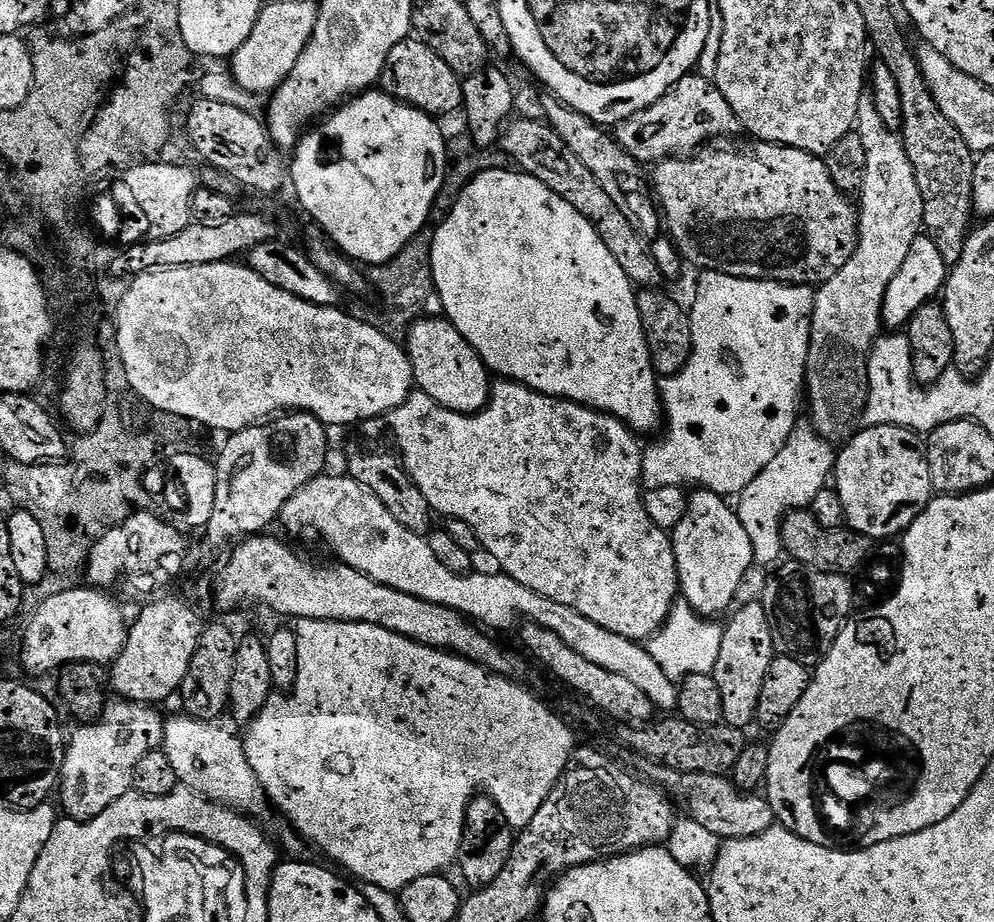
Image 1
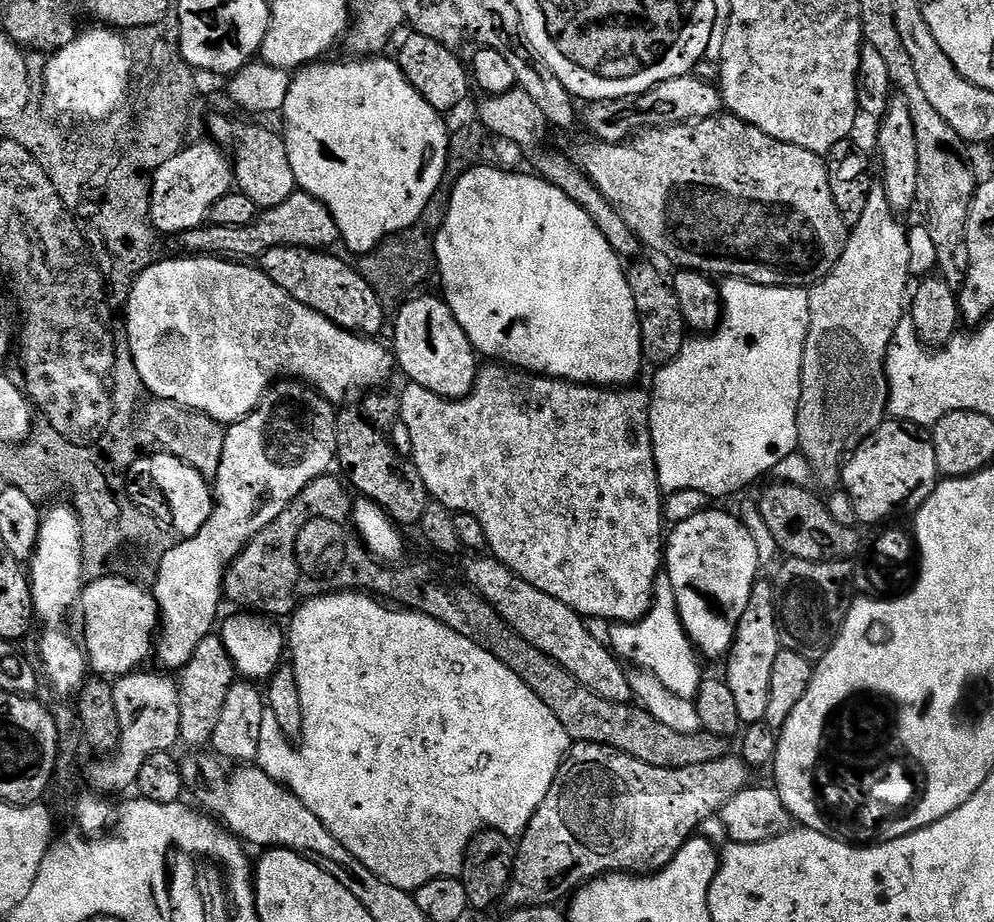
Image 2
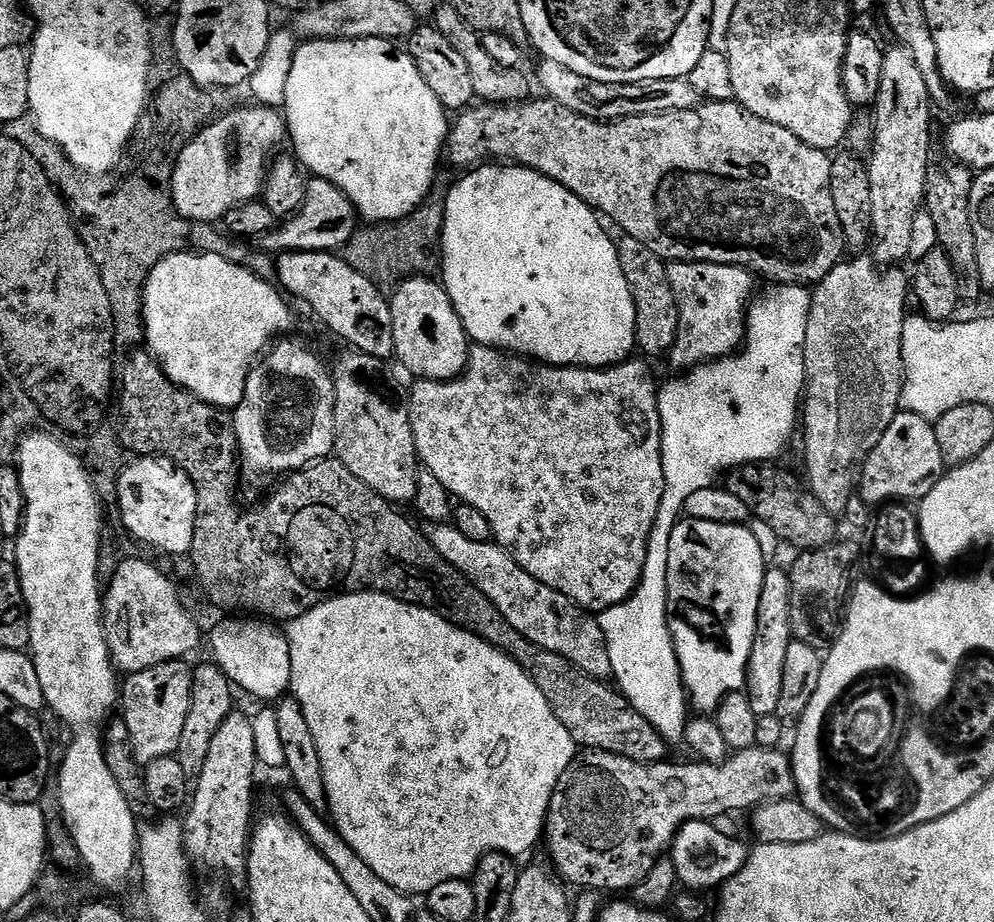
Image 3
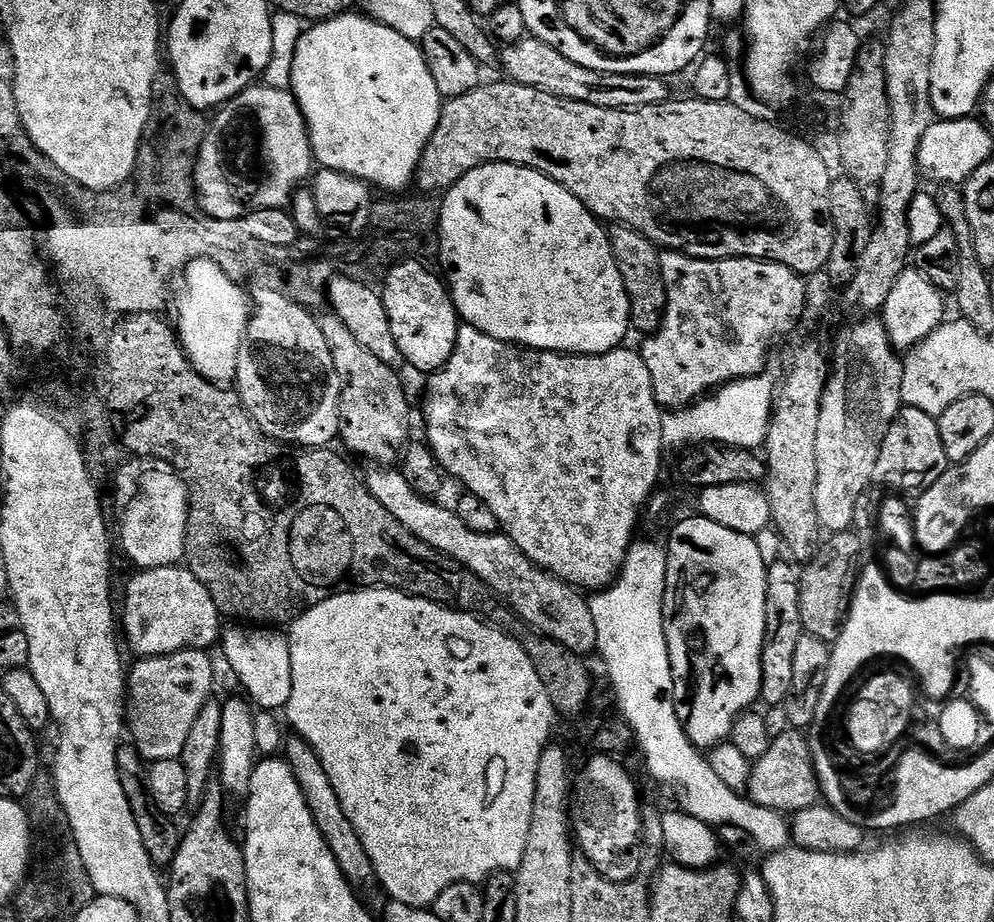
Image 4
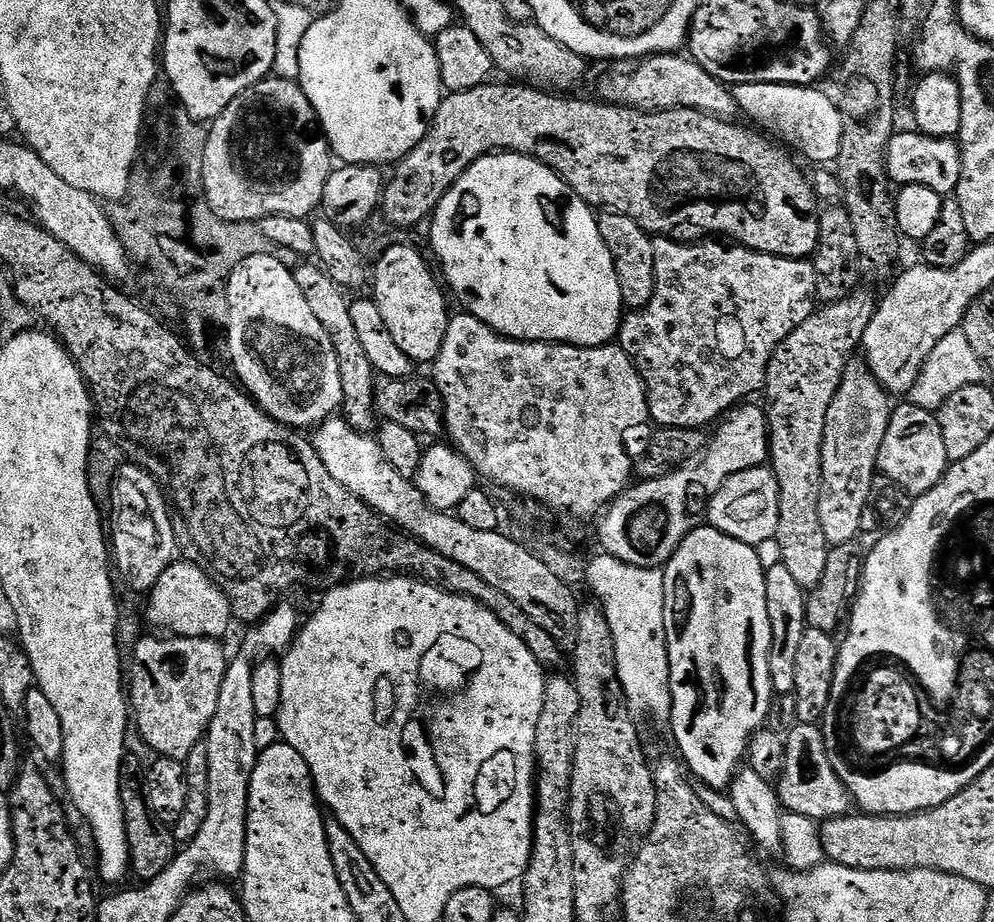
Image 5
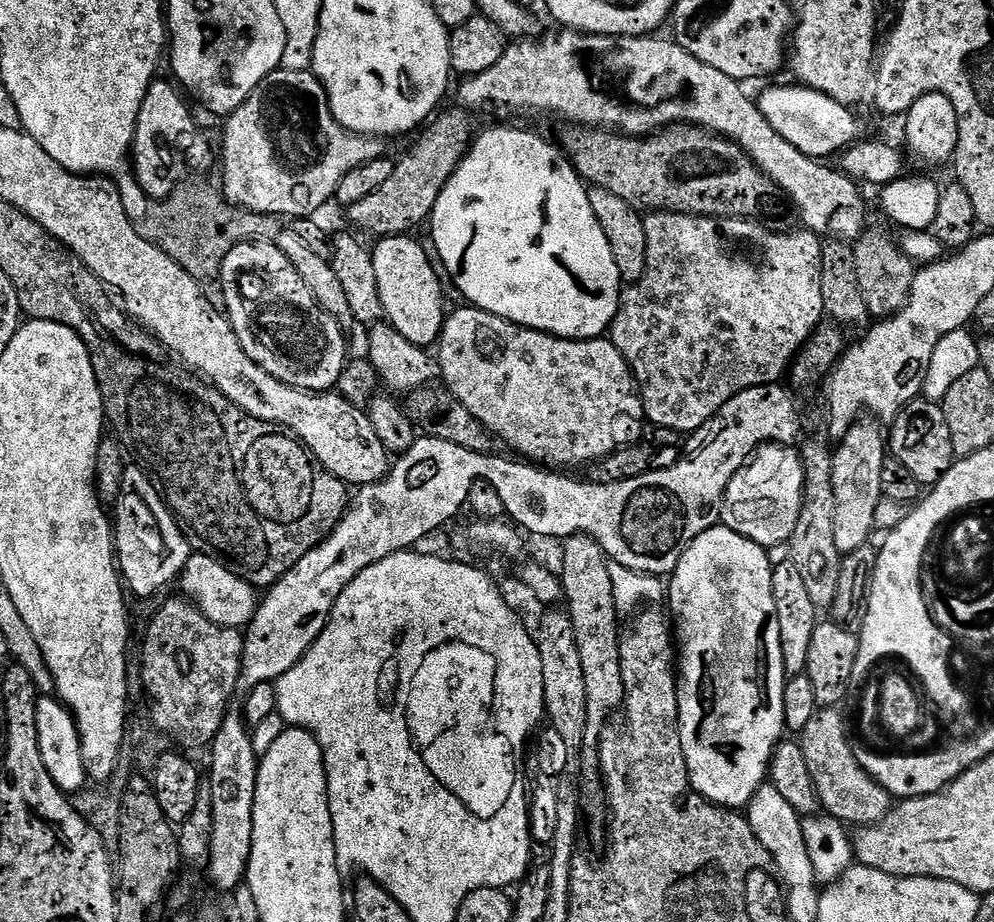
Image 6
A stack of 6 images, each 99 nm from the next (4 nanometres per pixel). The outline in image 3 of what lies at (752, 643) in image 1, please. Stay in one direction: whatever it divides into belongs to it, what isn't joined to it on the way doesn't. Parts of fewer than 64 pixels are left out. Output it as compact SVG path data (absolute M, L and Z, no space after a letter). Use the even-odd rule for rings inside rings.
M769 567L762 578L762 594L758 598L756 637L748 658L746 691L750 698L750 710L756 716L775 716L778 701L782 698L782 673L786 662L786 650L792 645L790 626L790 578L782 567Z

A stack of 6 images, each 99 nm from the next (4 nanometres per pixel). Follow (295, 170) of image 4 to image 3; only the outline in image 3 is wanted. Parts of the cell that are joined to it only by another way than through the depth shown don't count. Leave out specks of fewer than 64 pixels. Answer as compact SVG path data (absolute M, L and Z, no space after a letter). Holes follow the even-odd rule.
M251 107L236 108L233 112L226 113L221 120L213 119L205 123L182 150L172 175L172 206L177 216L191 220L196 226L212 226L223 221L224 215L230 210L249 204L263 193L266 177L270 171L270 161L277 155L276 147L282 142L285 143L288 125L284 123L283 115L277 109Z

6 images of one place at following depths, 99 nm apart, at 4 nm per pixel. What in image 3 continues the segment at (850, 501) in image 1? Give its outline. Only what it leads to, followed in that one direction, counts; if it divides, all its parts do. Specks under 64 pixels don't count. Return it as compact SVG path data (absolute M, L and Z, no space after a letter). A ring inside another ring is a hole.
M907 410L896 413L894 422L882 434L882 442L865 458L858 472L858 495L869 506L884 506L889 502L919 502L924 499L940 477L946 465L942 450L938 450L938 434L933 421Z

